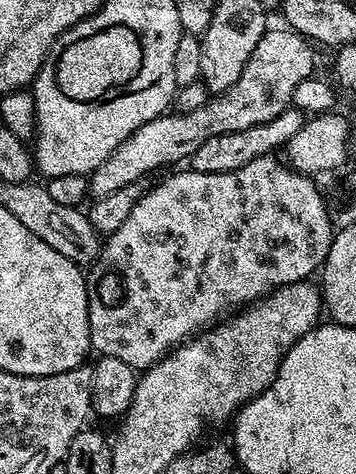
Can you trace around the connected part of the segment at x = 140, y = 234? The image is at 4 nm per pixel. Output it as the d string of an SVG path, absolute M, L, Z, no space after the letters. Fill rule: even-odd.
M280 156L256 157L251 163L243 163L235 171L222 173L173 173L165 177L157 186L146 188L145 194L131 207L131 215L119 227L119 231L108 234L104 238L101 252L96 261L88 266L85 286L87 287L87 303L89 304L89 343L94 354L120 359L131 368L144 371L161 360L170 349L178 346L190 337L210 328L214 323L222 320L223 315L238 307L244 307L252 302L260 301L281 285L290 285L296 281L303 281L320 270L327 259L327 251L333 242L335 224L329 218L329 209L317 190L312 176L307 173L297 173L290 169Z

